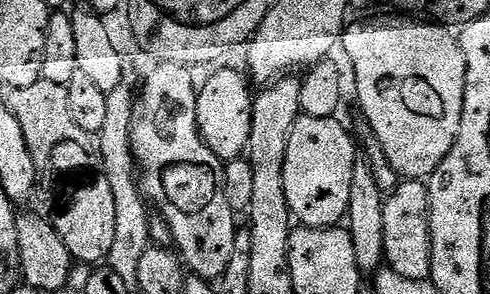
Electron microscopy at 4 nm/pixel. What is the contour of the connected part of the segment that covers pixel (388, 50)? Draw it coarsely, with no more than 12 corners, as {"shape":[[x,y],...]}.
{"shape":[[422,18],[343,31],[361,115],[399,177],[456,142],[466,63]]}

